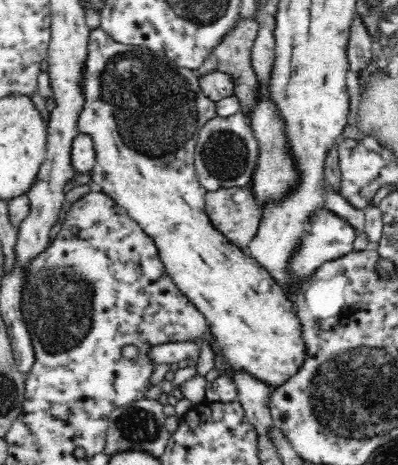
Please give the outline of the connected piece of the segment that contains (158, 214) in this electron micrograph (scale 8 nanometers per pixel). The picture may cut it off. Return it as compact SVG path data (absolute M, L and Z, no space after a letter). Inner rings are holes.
M100 27L91 32L84 79L86 104L80 117L80 130L91 135L95 142L96 160L89 171L92 176L91 185L99 191L110 195L117 202L117 205L123 207L127 214L141 225L141 228L145 230L145 234L149 234L149 237L153 239L153 242L159 249L161 260L163 260L163 264L165 264L167 271L169 271L169 276L173 278L177 288L206 317L210 331L216 337L215 344L221 347L224 364L229 366L232 371L241 371L249 374L249 378L255 378L255 380L263 382L270 389L284 386L291 378L296 377L301 368L304 368L307 359L311 359L311 355L313 355L311 350L309 350L309 343L304 340L303 324L299 319L294 297L290 295L288 289L278 285L278 282L270 274L267 274L265 269L262 269L261 266L255 263L253 257L247 257L241 248L229 241L226 235L223 235L221 231L218 231L212 225L210 217L205 212L207 189L200 184L194 168L193 157L197 135L210 119L218 116L216 114L216 104L203 93L196 70L181 69L164 52L158 53L143 46L126 46L117 43L109 38Z

